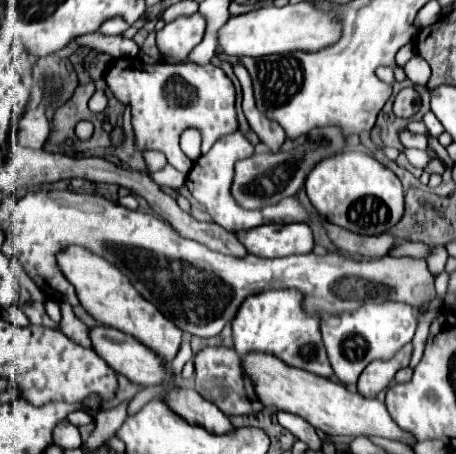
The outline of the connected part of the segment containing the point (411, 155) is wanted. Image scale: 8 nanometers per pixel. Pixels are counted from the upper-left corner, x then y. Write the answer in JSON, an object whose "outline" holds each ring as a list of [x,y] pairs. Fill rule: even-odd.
{"outline":[[[405,150],[405,156],[411,162],[411,166],[415,166],[415,168],[425,168],[425,164],[431,160],[427,150]]]}

